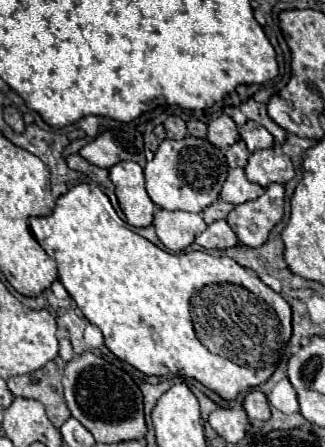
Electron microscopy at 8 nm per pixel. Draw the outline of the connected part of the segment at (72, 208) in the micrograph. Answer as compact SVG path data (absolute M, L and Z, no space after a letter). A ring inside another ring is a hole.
M74 185L56 201L52 215L30 217L30 229L40 247L58 263L58 279L76 301L82 315L102 331L104 345L118 359L130 363L144 375L178 375L196 379L222 399L232 401L240 391L262 383L254 369L268 367L268 377L274 373L284 345L292 337L292 311L288 301L264 285L256 273L238 265L230 257L212 257L204 251L168 253L156 247L126 227L110 199L96 185ZM204 299L208 301L206 311L198 307ZM250 303L254 303L254 313L246 313L246 317L244 305L248 307Z

